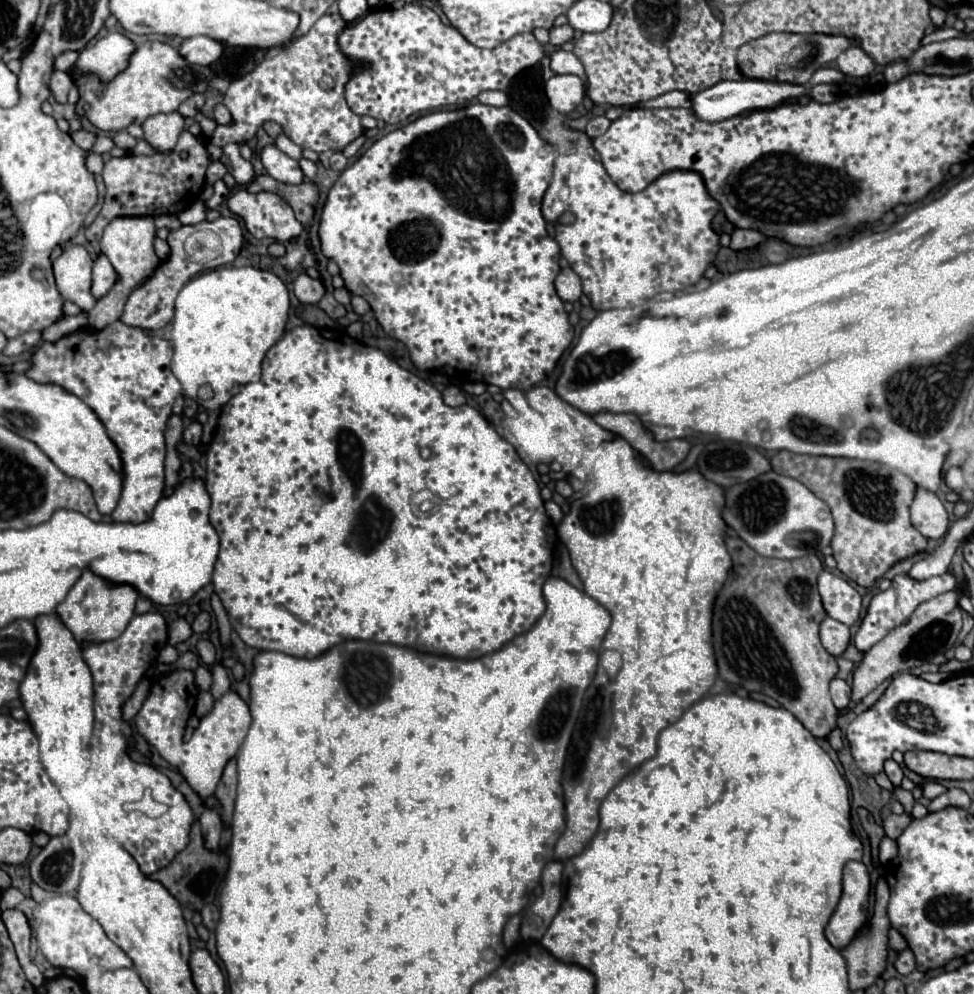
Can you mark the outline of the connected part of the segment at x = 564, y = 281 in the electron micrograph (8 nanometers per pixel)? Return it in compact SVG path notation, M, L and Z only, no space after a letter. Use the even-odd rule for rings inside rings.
M564 268L560 270L560 274L554 280L556 292L564 302L576 302L582 296L582 286L580 286L580 278L578 274L574 274L574 270Z

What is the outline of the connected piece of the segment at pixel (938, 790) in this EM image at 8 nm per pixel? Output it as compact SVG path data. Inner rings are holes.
M930 780L930 782L922 784L922 790L924 790L924 796L926 796L926 798L930 798L930 800L946 792L946 788L944 788L940 782L934 782L934 780Z

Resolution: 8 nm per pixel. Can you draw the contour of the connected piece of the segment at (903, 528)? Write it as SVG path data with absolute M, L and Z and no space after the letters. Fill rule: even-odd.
M788 450L778 452L776 456L772 456L770 460L772 470L778 474L786 474L790 478L796 478L798 482L802 482L812 494L816 494L818 498L822 498L832 516L834 516L834 538L832 538L832 550L834 550L834 558L838 562L838 570L848 576L850 580L854 580L860 586L874 586L874 582L878 578L884 576L884 572L894 566L898 560L910 558L914 554L918 554L920 550L926 548L926 538L914 530L914 526L910 526L910 502L914 498L914 482L910 482L910 478L906 478L902 472L898 470L890 470L890 466L882 466L878 462L862 462L862 460L848 460L848 458L814 458L814 456L802 456L802 454L792 454Z

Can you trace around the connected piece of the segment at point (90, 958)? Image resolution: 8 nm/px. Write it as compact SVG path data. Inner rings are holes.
M35 883L31 885L32 895L44 895L44 902L37 902L33 898L25 898L19 905L18 909L27 916L32 930L36 934L36 944L44 958L56 966L56 968L70 968L78 976L84 974L102 974L106 970L118 970L118 968L130 968L132 960L128 954L118 948L102 930L102 926L88 916L82 906L78 904L76 897L72 894L54 894L40 888Z

